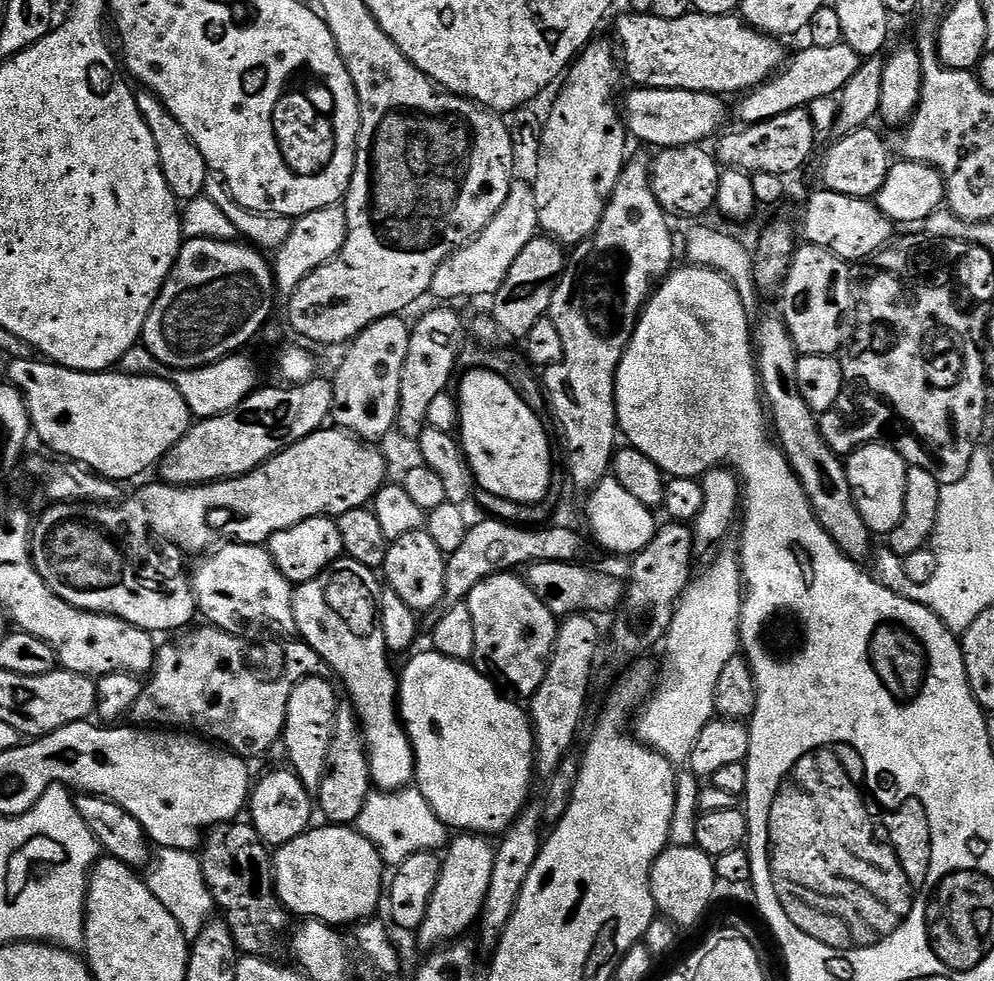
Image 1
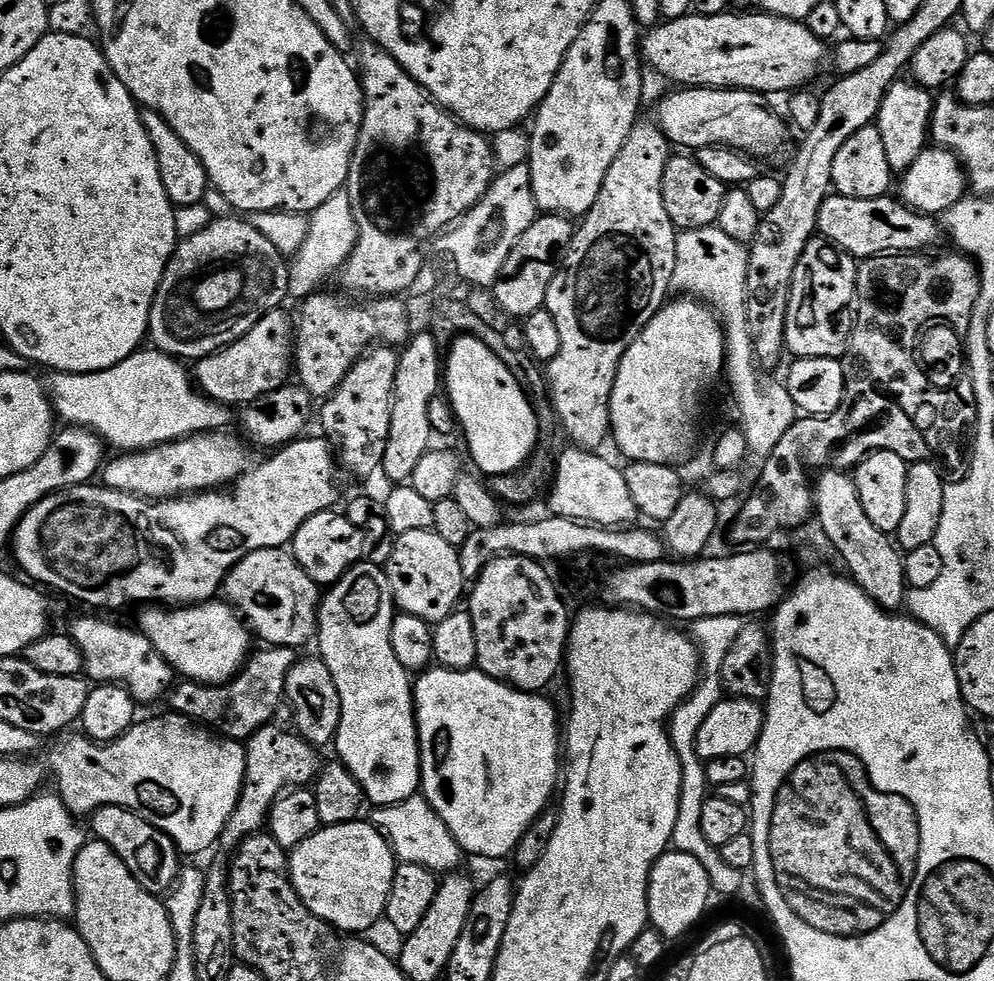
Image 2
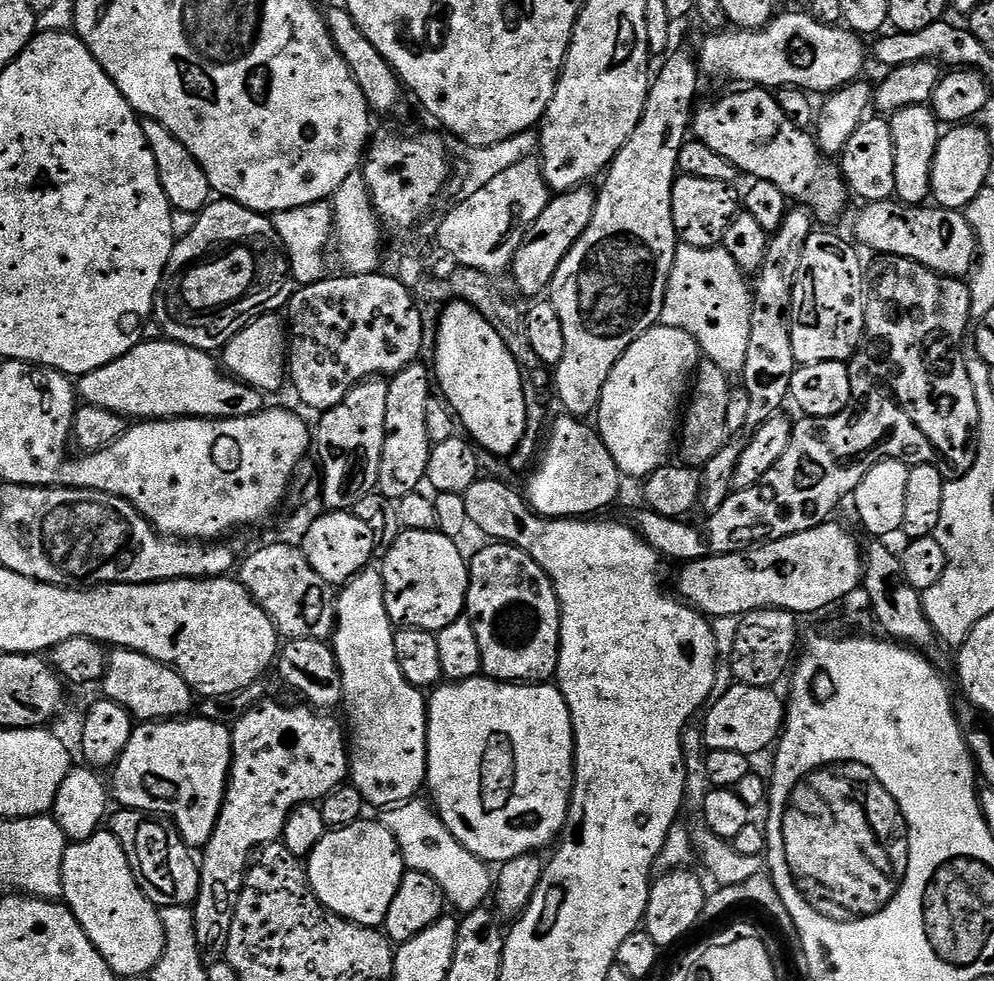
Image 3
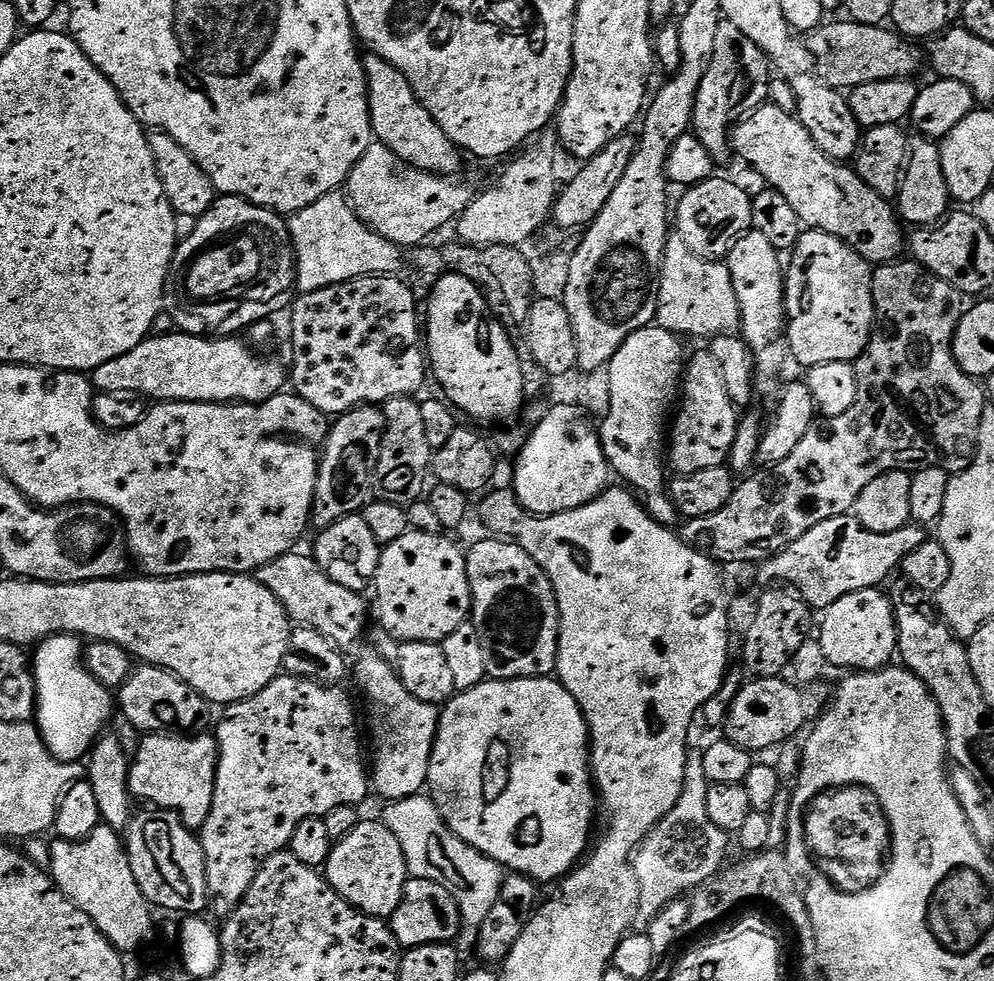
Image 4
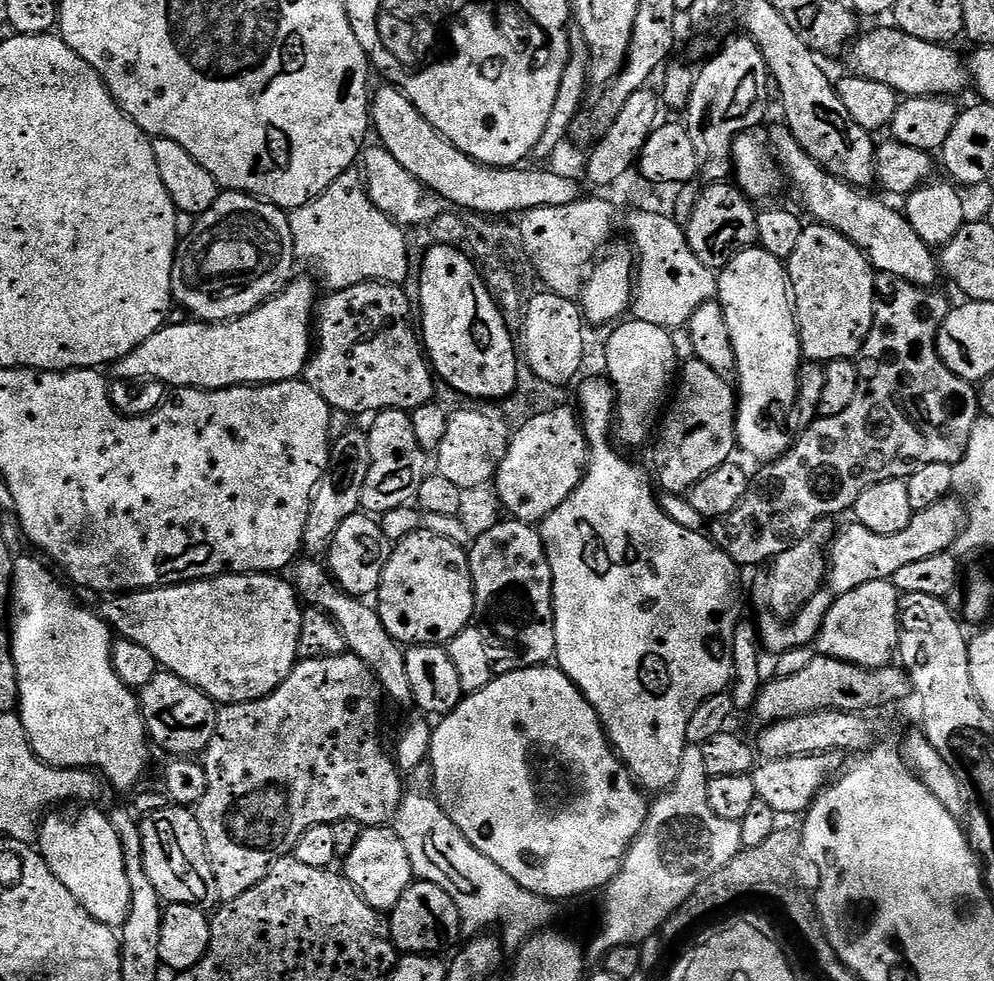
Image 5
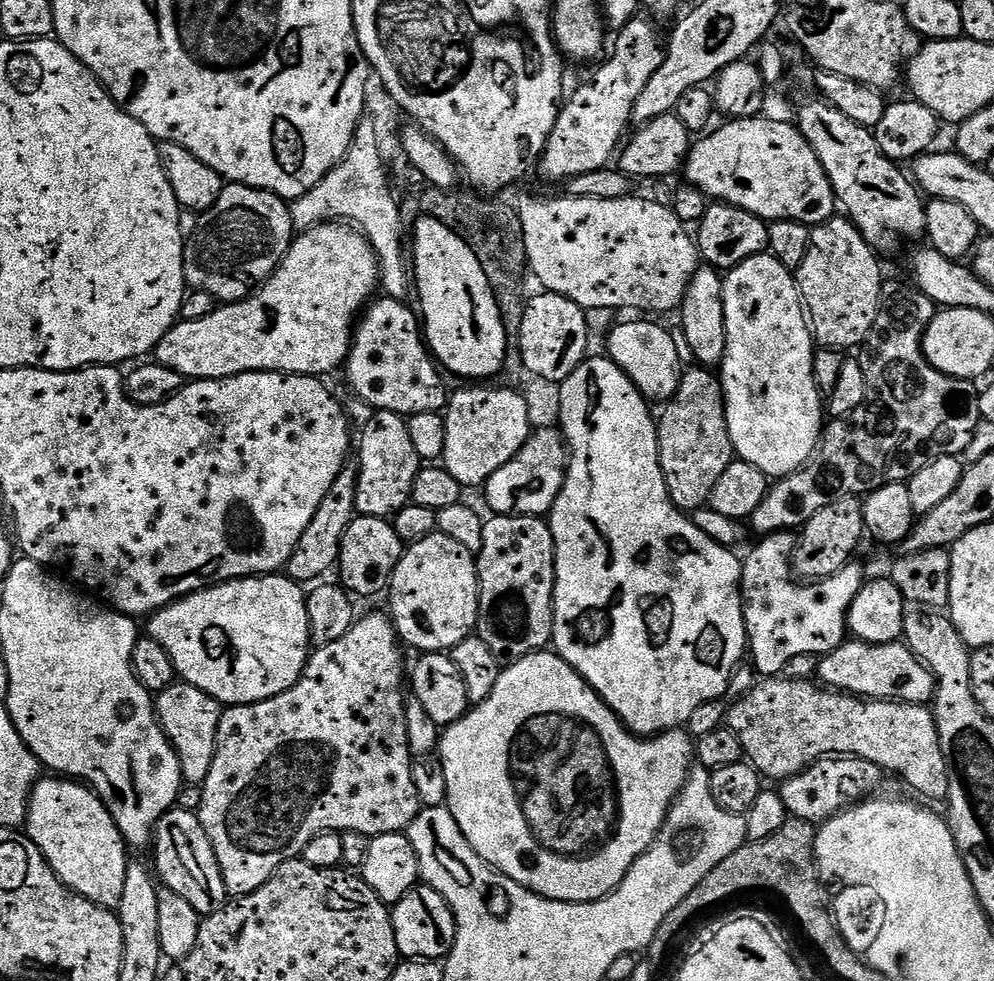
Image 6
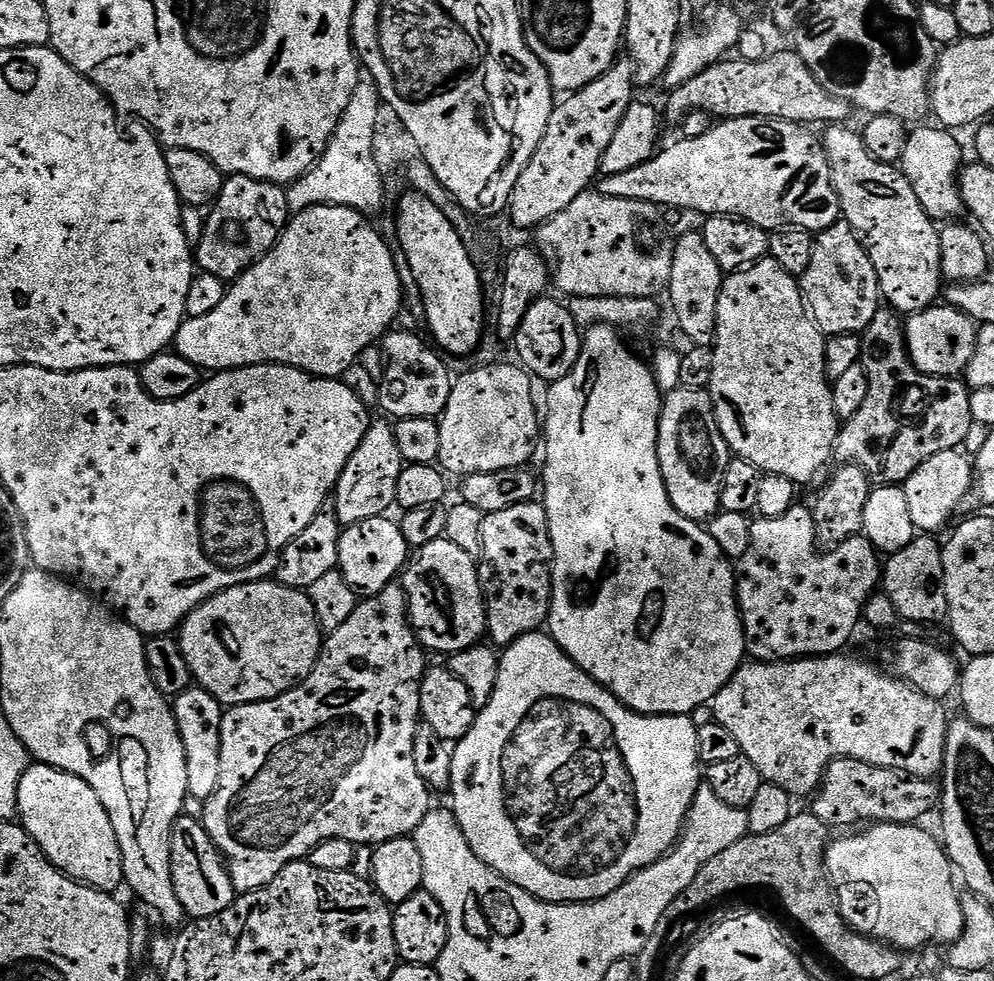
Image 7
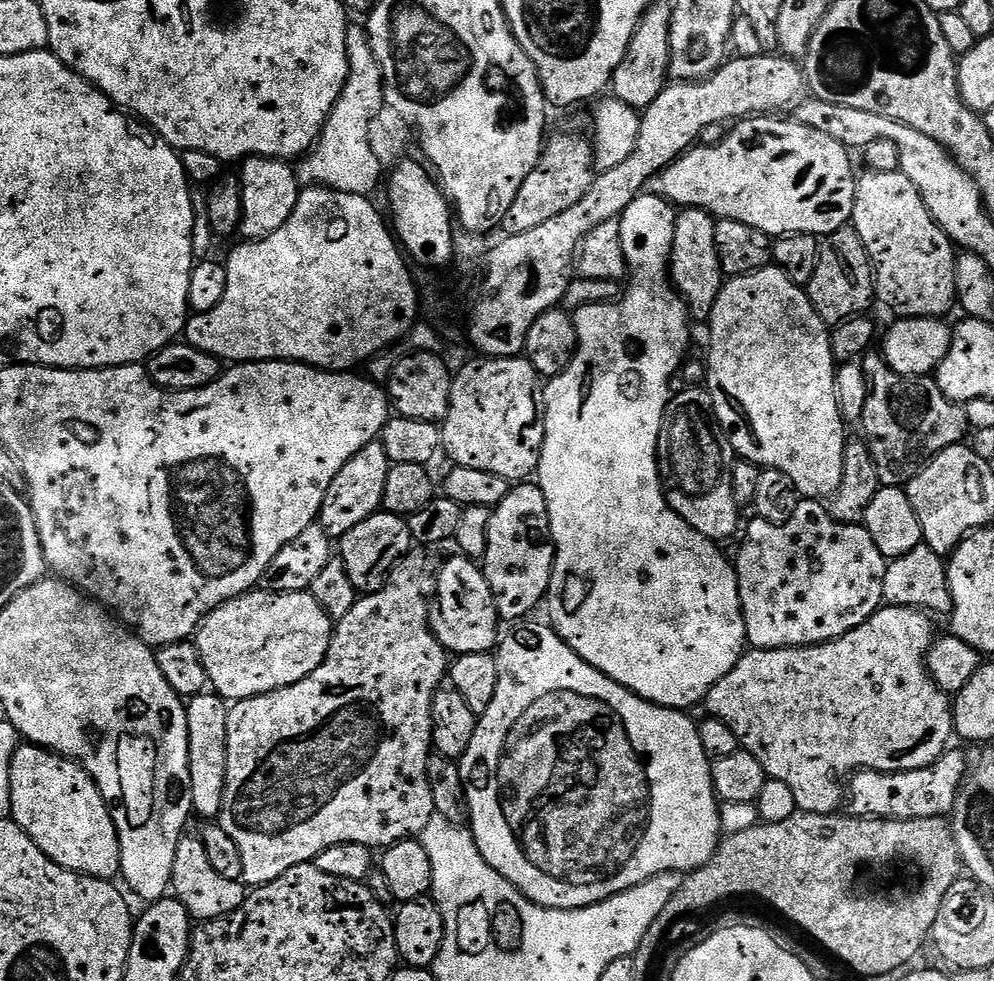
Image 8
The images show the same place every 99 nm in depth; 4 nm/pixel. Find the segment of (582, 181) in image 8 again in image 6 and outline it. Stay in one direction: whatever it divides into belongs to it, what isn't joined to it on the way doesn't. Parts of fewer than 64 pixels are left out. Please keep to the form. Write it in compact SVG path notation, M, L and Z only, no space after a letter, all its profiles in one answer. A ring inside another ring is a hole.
M637 14L632 17L630 22L626 22L619 28L615 33L616 45L613 46L612 53L610 53L611 48L607 53L608 61L589 80L587 77L581 83L579 90L571 93L557 111L554 130L538 161L540 172L546 179L561 180L561 182L573 180L578 174L590 174L590 170L609 167L611 160L608 159L611 156L613 159L617 155L626 134L624 127L629 127L632 121L634 102L638 102L638 94L642 94L646 82L650 82L650 78L654 78L654 70L658 70L664 61L665 41L656 37L656 32L652 29L651 24L653 21L651 19L643 20L642 17L643 15Z

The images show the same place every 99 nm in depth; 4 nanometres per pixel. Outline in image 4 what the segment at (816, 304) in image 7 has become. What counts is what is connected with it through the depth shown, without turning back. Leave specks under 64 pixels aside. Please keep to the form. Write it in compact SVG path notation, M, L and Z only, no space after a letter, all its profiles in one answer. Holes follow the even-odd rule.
M801 231L796 247L790 253L784 277L784 311L786 313L786 341L792 356L805 369L822 366L826 362L854 362L864 352L876 323L872 301L872 273L867 260L861 258L850 245L834 238L834 234Z

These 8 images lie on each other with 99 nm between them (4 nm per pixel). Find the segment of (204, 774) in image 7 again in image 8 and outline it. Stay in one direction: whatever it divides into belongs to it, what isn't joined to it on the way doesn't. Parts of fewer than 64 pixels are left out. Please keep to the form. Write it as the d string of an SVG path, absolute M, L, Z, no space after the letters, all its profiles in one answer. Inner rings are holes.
M205 690L193 696L186 704L188 749L190 750L190 798L192 811L198 817L219 817L224 787L226 786L226 722L229 705L221 696Z

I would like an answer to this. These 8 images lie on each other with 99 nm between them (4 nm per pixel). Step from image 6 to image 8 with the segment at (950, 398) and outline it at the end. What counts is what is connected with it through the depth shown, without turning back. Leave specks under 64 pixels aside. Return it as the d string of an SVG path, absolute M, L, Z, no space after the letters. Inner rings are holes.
M872 350L863 357L864 373L868 383L866 410L862 421L863 439L868 441L870 454L874 454L874 466L878 466L878 478L885 488L904 488L942 450L961 443L970 432L964 405L955 404L937 386L935 379L898 374L884 360L879 351Z

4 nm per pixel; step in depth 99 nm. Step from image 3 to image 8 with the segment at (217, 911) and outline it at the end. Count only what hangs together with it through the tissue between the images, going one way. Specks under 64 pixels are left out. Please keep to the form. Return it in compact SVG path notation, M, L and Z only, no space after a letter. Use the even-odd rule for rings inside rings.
M420 550L409 551L408 555L402 557L388 573L384 584L361 595L354 610L350 610L350 614L346 614L346 618L342 618L335 625L332 644L318 670L314 670L294 686L279 688L249 700L237 700L229 707L226 722L226 786L218 823L221 830L232 839L232 844L240 855L239 875L245 885L259 886L274 882L274 878L286 874L286 870L299 864L313 863L316 856L322 854L322 850L330 850L330 846L346 842L361 844L373 850L387 850L398 842L419 837L420 831L435 813L434 798L430 798L430 782L426 778L428 758L434 752L432 703L445 683L446 673L450 668L450 656L438 642L428 621L430 596L427 591L424 593L424 575L428 572L428 560L416 551Z

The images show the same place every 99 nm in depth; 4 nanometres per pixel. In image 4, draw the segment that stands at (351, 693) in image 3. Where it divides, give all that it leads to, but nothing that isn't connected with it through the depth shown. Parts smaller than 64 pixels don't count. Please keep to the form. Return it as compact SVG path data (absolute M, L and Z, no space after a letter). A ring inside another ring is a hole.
M364 656L356 664L356 678L368 704L374 766L370 774L373 789L385 799L405 800L419 795L427 785L430 758L439 728L439 709L419 702L403 686L393 663L382 656Z

